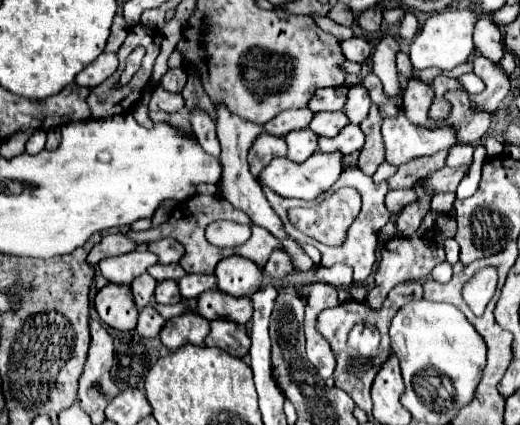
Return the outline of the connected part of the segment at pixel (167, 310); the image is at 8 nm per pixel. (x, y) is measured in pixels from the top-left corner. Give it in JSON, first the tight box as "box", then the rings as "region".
{"box":[153,303,187,319],"region":[[[155,303],[153,307],[155,307],[155,309],[161,313],[161,317],[165,317],[165,319],[171,319],[171,317],[181,315],[181,313],[187,311],[183,303],[177,303],[177,305],[159,305],[159,303]]]}

